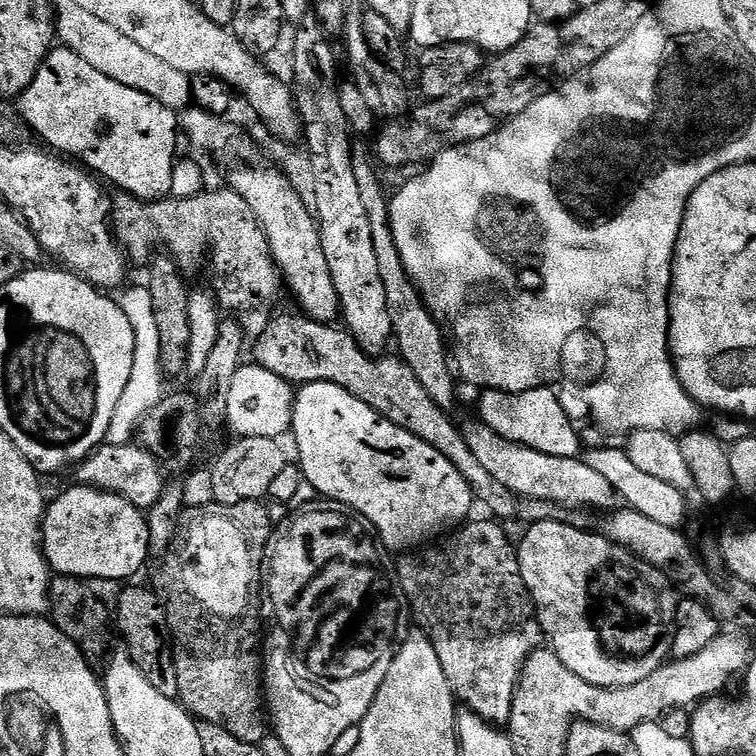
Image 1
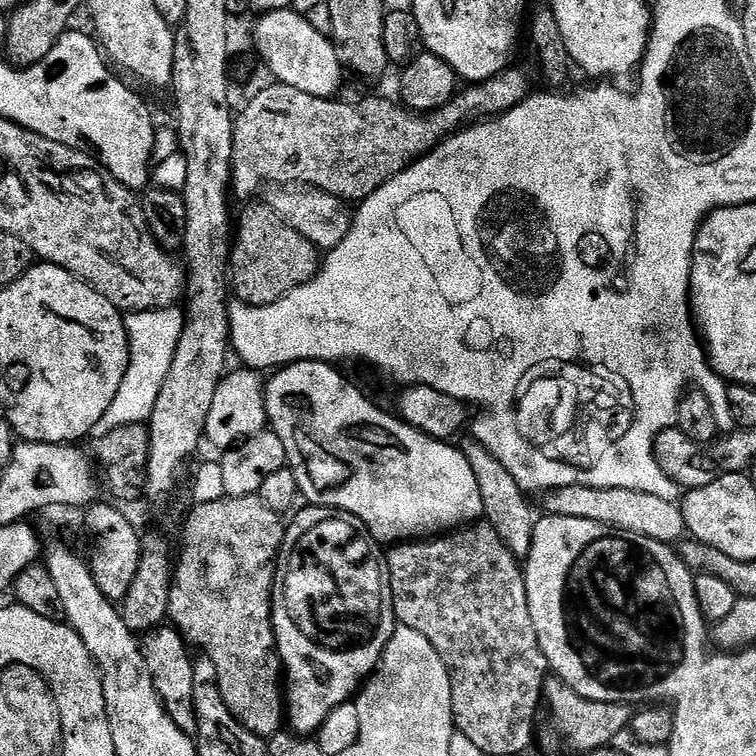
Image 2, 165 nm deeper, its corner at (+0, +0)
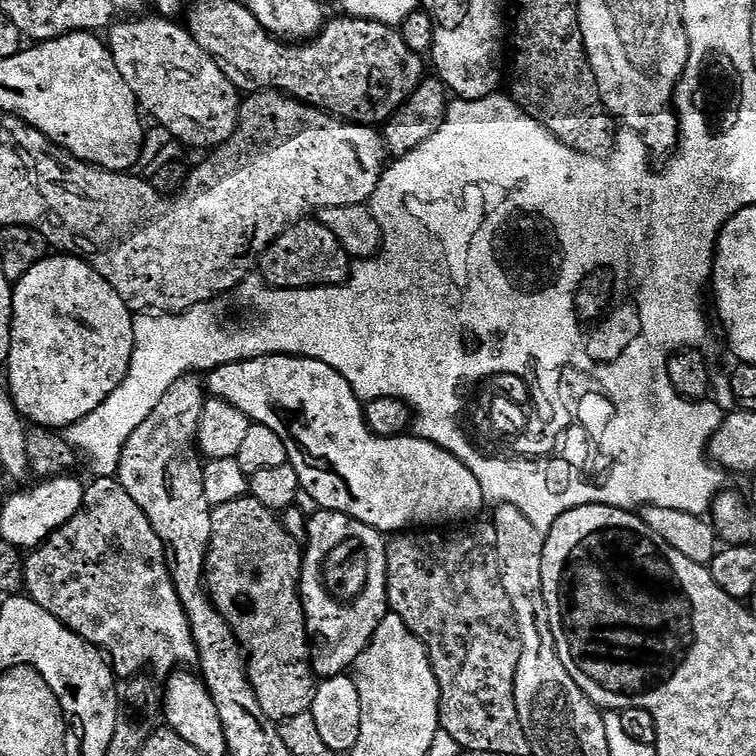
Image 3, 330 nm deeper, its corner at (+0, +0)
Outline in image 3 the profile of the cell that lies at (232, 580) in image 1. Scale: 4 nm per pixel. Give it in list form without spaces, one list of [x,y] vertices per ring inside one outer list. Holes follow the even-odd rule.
[[[247,496],[213,507],[207,562],[209,595],[245,651],[248,677],[262,714],[283,722],[294,714],[311,712],[318,680],[312,670],[312,647],[300,596],[301,543],[287,534],[275,513]]]

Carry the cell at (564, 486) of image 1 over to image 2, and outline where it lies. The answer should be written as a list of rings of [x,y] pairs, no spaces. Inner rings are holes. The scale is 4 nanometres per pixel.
[[[575,484],[569,488],[553,490],[543,497],[543,511],[549,516],[566,518],[590,518],[609,524],[623,532],[642,534],[658,542],[672,546],[685,539],[686,529],[679,503],[658,498],[655,494],[640,493],[638,490],[614,489],[607,486]]]

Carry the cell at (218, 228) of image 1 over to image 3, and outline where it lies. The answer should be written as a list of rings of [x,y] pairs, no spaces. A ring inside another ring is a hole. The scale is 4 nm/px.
[[[305,218],[299,220],[297,224],[290,225],[281,236],[271,244],[258,261],[259,275],[263,276],[273,288],[318,288],[321,286],[339,286],[347,281],[350,275],[350,257],[346,249],[342,246],[342,242],[338,242],[338,238],[334,238],[334,234],[326,226],[320,224],[319,219]]]

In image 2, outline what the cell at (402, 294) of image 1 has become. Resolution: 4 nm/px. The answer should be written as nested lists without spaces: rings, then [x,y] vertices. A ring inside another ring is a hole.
[[[468,438],[468,441],[462,444],[462,451],[466,462],[470,462],[470,470],[474,470],[474,478],[478,478],[478,491],[482,494],[484,507],[483,519],[492,524],[494,530],[498,530],[498,538],[506,542],[506,546],[517,558],[527,557],[537,522],[537,517],[532,516],[532,508],[528,505],[529,497],[514,478],[514,474],[510,474],[508,464],[494,458],[494,454],[475,438]]]

